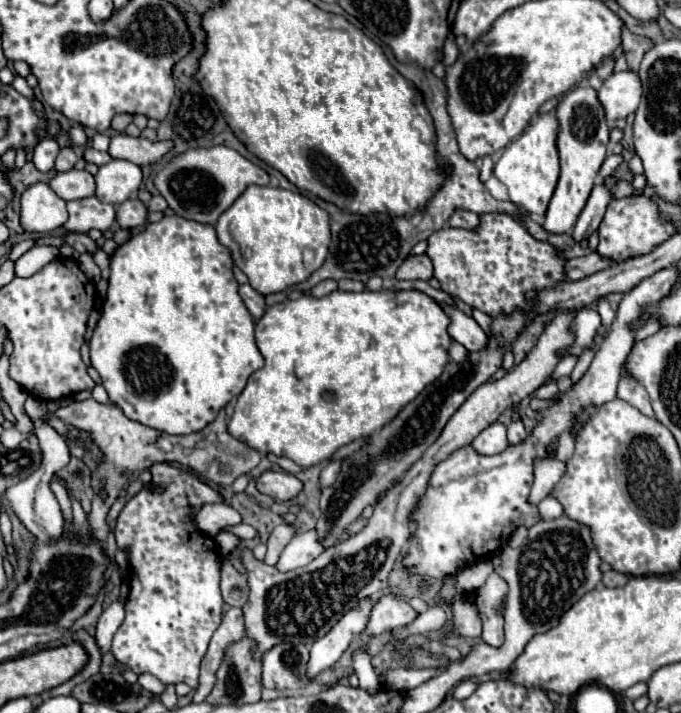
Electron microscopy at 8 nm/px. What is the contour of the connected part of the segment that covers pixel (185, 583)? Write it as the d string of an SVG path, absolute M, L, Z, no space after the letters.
M157 462L151 468L151 482L161 484L165 492L147 492L141 490L137 496L133 496L127 506L121 510L117 518L115 538L117 546L131 552L131 566L129 566L129 598L125 602L125 620L115 632L111 652L117 658L119 664L131 668L133 672L149 672L155 678L159 678L163 684L177 684L185 682L191 688L197 686L199 678L199 662L203 654L207 652L207 644L221 624L223 616L223 598L219 590L219 556L215 550L213 538L201 534L195 528L193 516L187 520L187 512L193 506L193 512L199 510L203 504L221 502L223 498L211 490L205 482L195 478L193 474L175 468L167 462Z

